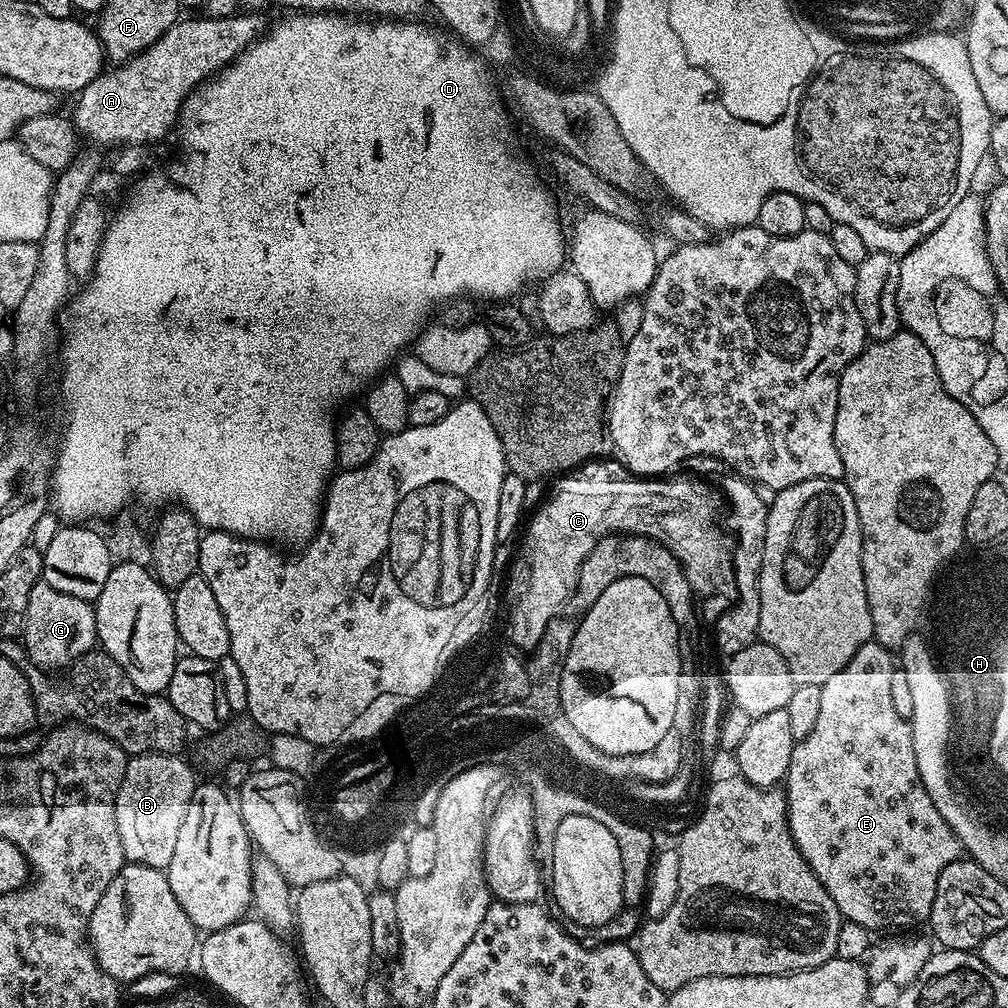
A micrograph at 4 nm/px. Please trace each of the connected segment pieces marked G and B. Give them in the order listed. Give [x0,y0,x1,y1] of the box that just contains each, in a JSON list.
[[22,582,97,670],[116,752,198,870]]

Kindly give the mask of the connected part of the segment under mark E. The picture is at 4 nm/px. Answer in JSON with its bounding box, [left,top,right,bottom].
[786,642,962,934]

